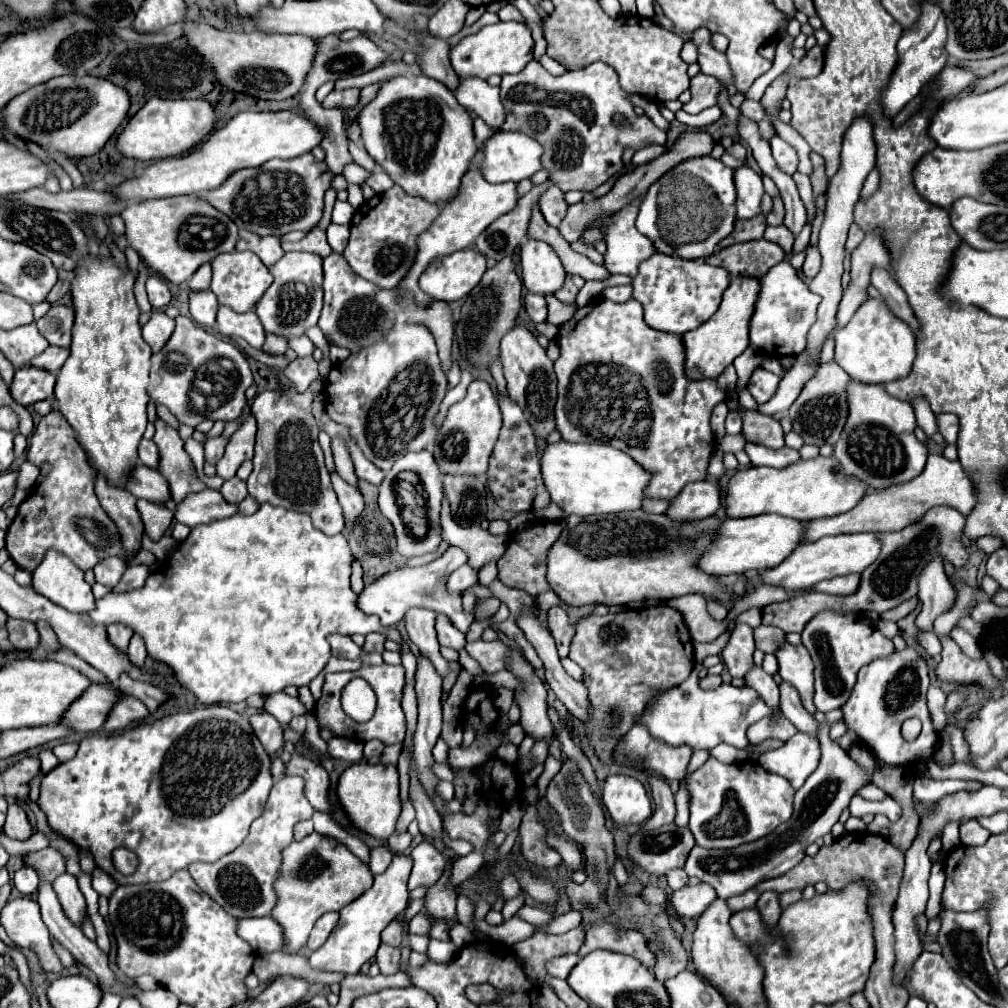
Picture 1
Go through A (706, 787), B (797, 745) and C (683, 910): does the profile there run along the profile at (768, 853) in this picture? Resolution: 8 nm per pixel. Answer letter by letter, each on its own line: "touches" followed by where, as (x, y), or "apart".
A: touches (759, 837)
B: touches (816, 766)
C: touches (711, 886)

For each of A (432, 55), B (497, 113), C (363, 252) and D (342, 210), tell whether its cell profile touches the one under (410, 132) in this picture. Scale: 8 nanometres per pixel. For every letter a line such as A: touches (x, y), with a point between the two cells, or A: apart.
A: touches (438, 81)
B: touches (460, 104)
C: touches (416, 196)
D: apart

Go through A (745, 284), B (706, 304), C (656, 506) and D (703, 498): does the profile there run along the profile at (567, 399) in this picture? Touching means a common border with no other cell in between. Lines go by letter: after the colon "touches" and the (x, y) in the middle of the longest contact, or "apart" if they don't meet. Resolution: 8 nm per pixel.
A: touches (684, 365)
B: touches (648, 324)
C: touches (655, 498)
D: touches (686, 484)

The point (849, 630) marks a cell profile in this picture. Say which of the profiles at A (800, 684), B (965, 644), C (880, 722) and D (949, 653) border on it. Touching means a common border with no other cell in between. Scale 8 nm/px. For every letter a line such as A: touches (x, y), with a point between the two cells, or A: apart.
A: touches (813, 674)
B: apart
C: touches (858, 672)
D: apart

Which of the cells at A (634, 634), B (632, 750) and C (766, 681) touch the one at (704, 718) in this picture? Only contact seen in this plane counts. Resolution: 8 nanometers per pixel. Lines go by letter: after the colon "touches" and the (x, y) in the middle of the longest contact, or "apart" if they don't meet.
A: touches (663, 688)
B: touches (662, 740)
C: touches (760, 697)

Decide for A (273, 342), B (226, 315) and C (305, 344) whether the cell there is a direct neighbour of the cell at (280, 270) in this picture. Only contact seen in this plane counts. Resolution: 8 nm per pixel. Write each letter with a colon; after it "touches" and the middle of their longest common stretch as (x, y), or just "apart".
A: touches (278, 335)
B: touches (260, 321)
C: touches (295, 335)

